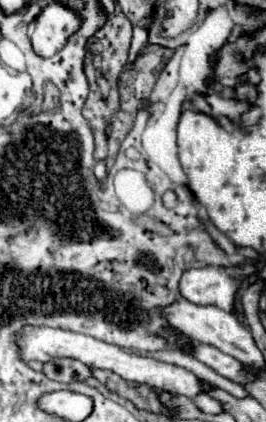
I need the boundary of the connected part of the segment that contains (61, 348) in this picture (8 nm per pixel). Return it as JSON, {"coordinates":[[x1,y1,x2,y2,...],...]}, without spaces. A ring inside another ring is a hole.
{"coordinates":[[26,326,20,334,18,334,18,344,20,344,20,352,22,358,26,362,30,360,40,360,40,362,52,362,58,358,74,358,84,362,90,368,104,368,110,370,118,376,122,376,124,380,132,380,132,382,142,382,148,384,152,388,162,388,174,394,182,394,186,398,196,398,198,394,208,394,214,386,208,384,206,380,200,380,196,374,192,374,190,370,176,366,176,364,166,364,160,362,156,358,150,356,142,356,142,354,134,354,130,350,106,344,102,340,96,340,92,336,84,336,78,332,68,332,68,330,56,330,56,328,34,328,34,326]]}

